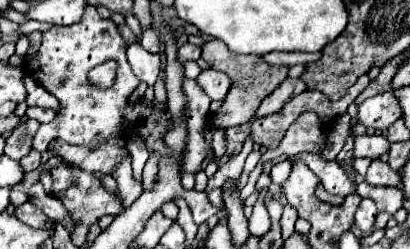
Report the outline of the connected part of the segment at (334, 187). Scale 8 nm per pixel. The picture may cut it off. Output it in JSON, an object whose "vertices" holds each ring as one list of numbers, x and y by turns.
{"vertices":[[301,152,297,156,289,156,287,160,291,164,295,164,295,162,307,164,317,174,323,188,329,194,347,196,347,194,355,192,355,184,345,176,345,172,343,172,343,168,339,166,337,160,325,160,321,154,311,154,311,152]]}

